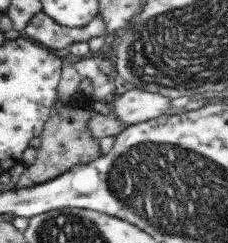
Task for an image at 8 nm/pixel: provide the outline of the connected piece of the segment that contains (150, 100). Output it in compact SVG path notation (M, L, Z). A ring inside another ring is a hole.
M129 90L113 101L113 114L123 128L160 117L170 104L169 98L139 90Z

